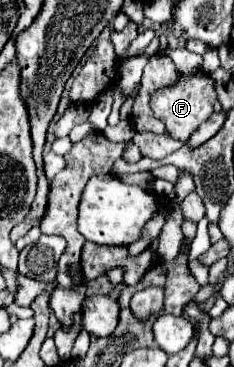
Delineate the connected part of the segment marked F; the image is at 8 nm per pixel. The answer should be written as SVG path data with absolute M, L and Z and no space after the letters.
M194 70L190 76L180 74L176 84L164 86L152 94L150 108L158 120L164 122L168 136L174 140L186 142L186 138L192 134L194 128L198 128L208 116L210 108L214 108L214 102L218 100L214 80L204 72L204 70Z

